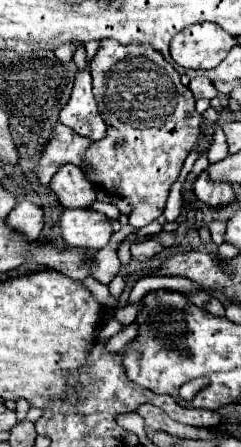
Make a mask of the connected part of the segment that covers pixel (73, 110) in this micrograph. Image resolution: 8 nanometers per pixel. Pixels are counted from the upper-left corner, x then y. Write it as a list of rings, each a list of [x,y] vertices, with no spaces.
[[[99,41],[84,44],[87,54],[87,66],[75,74],[75,86],[71,98],[59,114],[59,122],[73,128],[77,134],[89,140],[101,140],[105,136],[105,122],[97,110],[93,92],[91,92],[91,70],[89,63],[99,49]]]

